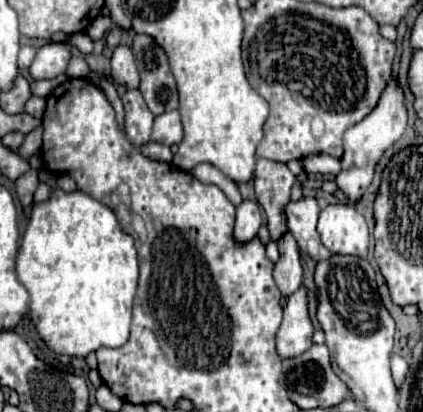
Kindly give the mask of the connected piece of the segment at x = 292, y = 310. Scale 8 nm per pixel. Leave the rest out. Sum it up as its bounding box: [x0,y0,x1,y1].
[277,288,313,358]

